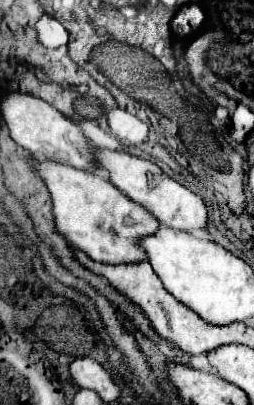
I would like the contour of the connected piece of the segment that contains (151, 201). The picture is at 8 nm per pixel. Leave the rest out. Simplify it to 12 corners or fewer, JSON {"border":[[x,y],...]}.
{"border":[[98,149],[98,165],[162,225],[206,231],[202,197],[154,163]]}

